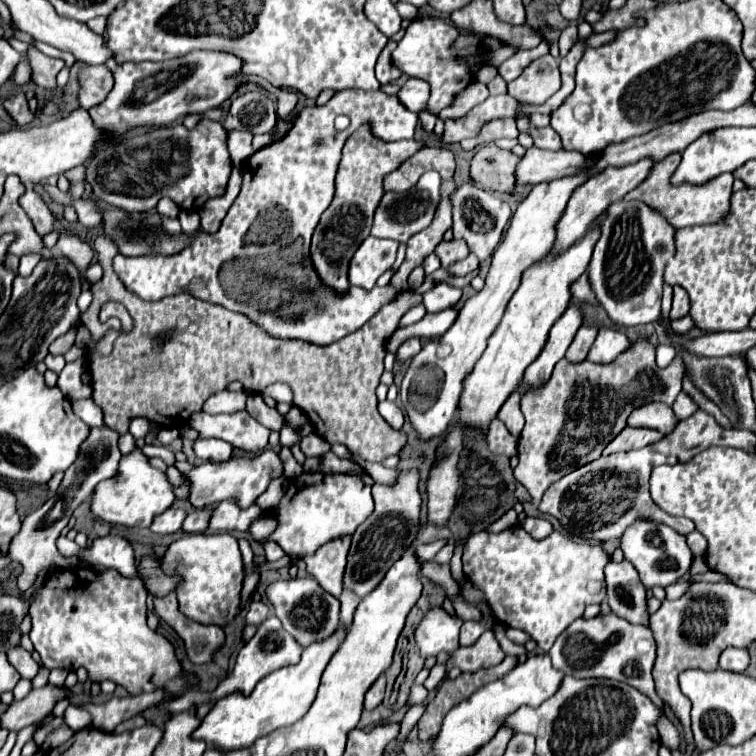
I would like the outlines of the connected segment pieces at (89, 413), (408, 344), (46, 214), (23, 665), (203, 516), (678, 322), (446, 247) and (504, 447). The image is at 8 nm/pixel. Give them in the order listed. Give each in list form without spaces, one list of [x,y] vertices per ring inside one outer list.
[[[78,399],[78,401],[72,401],[72,409],[74,413],[88,425],[88,427],[100,427],[104,425],[102,421],[102,409],[98,409],[92,399]]]
[[[418,337],[406,339],[406,341],[400,345],[400,349],[398,349],[398,353],[396,353],[396,359],[398,359],[400,363],[410,361],[420,349],[422,349],[422,345],[420,345],[420,339],[418,339]]]
[[[28,187],[24,197],[20,197],[20,205],[28,213],[28,217],[32,219],[34,229],[36,229],[38,235],[44,237],[44,235],[48,235],[54,229],[52,227],[52,213],[50,213],[50,209],[46,207],[42,197],[32,187]]]
[[[16,647],[16,649],[10,649],[8,651],[8,661],[12,661],[12,665],[18,669],[18,673],[24,677],[24,679],[34,679],[36,673],[38,673],[38,663],[32,659],[32,655],[22,649],[22,647]]]
[[[200,509],[200,511],[188,513],[188,517],[184,519],[182,529],[184,529],[186,533],[200,533],[200,531],[206,531],[210,513],[212,513],[212,509]]]
[[[686,315],[686,317],[682,317],[682,319],[674,319],[674,321],[670,321],[670,327],[672,327],[676,333],[684,335],[684,333],[688,333],[688,331],[694,327],[694,323],[692,323],[692,317]]]
[[[452,239],[452,241],[440,241],[434,253],[440,257],[442,267],[450,267],[452,263],[464,259],[470,253],[470,249],[468,249],[468,245],[464,241]]]
[[[496,419],[490,425],[490,431],[488,431],[488,449],[492,449],[494,455],[514,457],[516,455],[516,441],[518,441],[518,437],[514,437],[500,419]]]

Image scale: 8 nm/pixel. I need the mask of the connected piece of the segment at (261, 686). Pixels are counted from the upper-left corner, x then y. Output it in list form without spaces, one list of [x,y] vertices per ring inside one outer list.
[[[332,635],[320,643],[312,643],[308,649],[304,649],[300,663],[288,665],[288,667],[282,667],[282,669],[270,673],[256,685],[256,689],[250,695],[230,693],[224,699],[216,701],[214,707],[210,709],[210,713],[202,719],[200,727],[192,733],[192,739],[202,739],[210,747],[220,749],[222,753],[228,753],[228,751],[252,747],[252,743],[256,739],[270,735],[272,731],[276,731],[280,727],[288,727],[288,725],[296,723],[310,709],[310,705],[316,697],[316,689],[320,685],[320,675],[326,669],[328,661],[334,655],[334,651],[338,649],[338,645],[340,645],[340,639],[336,635]]]

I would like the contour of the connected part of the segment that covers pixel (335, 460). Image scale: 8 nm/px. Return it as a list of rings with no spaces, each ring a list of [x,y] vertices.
[[[332,451],[322,455],[321,459],[322,463],[320,463],[319,471],[321,473],[344,473],[354,470],[365,473],[365,470],[359,465],[347,459],[340,459]]]

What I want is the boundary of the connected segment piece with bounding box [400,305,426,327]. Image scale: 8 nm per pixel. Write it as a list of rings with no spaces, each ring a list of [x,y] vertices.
[[[418,305],[418,307],[414,307],[414,309],[410,309],[402,319],[400,319],[400,327],[406,327],[406,325],[412,325],[412,323],[416,323],[416,321],[420,321],[422,317],[426,315],[426,309],[424,309],[424,305]]]

